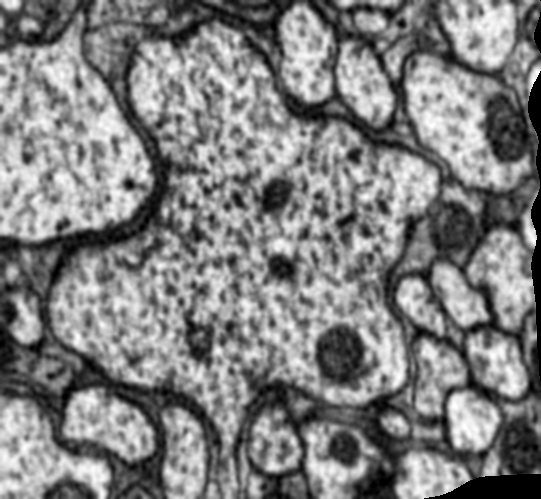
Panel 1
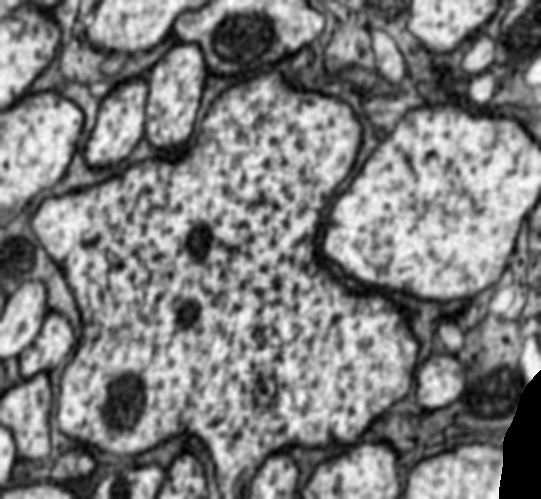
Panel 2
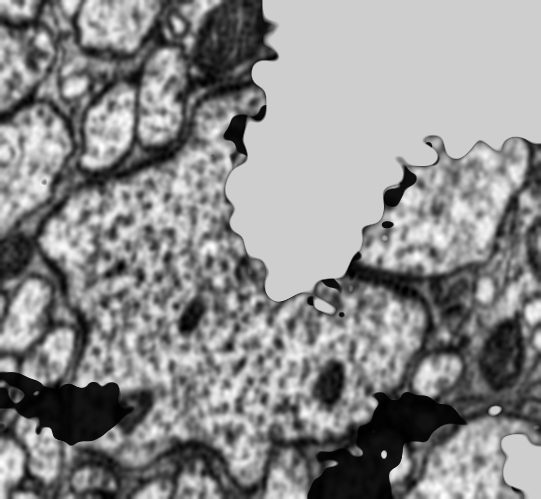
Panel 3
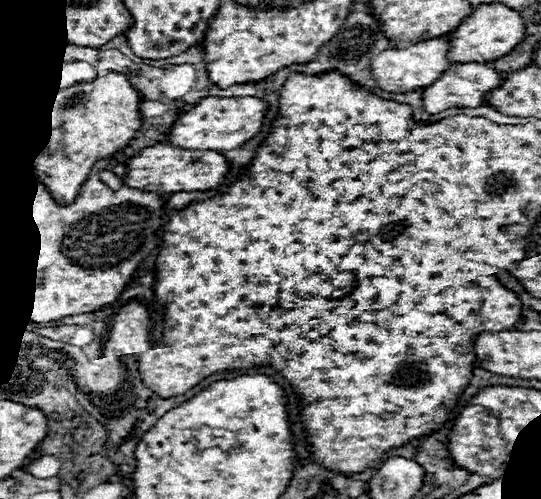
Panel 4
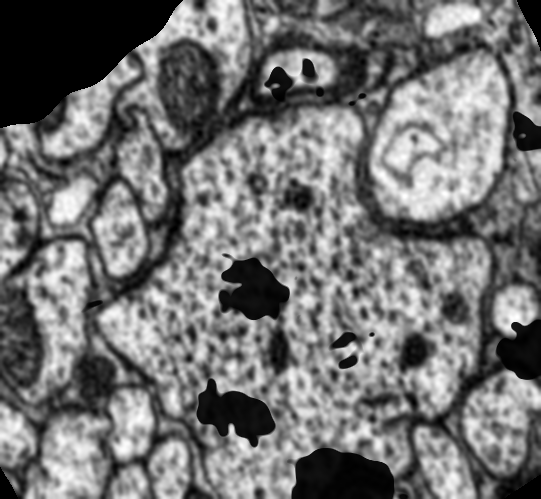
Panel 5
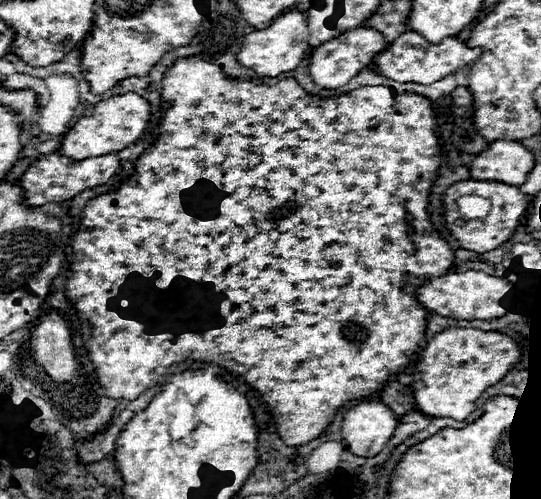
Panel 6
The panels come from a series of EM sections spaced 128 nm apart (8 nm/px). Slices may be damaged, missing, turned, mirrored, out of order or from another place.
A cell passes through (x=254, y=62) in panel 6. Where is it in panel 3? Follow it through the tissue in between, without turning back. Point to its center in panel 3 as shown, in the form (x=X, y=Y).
(x=28, y=318)

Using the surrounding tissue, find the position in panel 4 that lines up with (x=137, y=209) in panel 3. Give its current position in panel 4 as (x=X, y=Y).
(x=298, y=160)

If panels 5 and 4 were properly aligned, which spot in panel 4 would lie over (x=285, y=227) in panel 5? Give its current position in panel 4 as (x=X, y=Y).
(x=272, y=279)

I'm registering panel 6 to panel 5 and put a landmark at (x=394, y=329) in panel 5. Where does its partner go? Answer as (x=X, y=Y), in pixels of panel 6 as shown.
(x=327, y=321)

